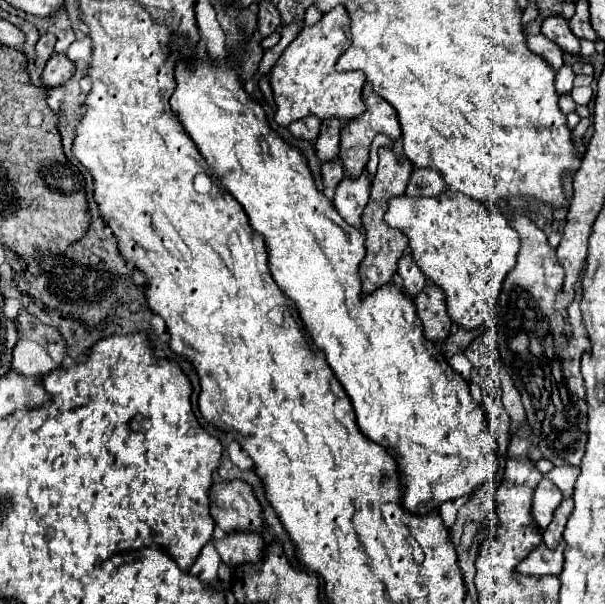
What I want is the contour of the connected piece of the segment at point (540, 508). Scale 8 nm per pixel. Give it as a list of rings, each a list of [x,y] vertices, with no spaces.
[[[542,478],[540,484],[536,486],[534,506],[532,506],[532,516],[534,516],[536,524],[538,524],[542,530],[550,524],[552,512],[556,510],[556,506],[560,504],[560,500],[562,500],[560,490],[558,490],[548,478]]]

